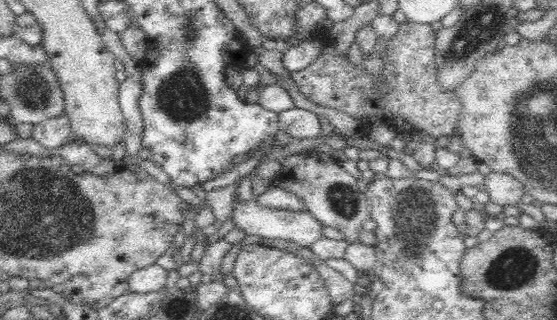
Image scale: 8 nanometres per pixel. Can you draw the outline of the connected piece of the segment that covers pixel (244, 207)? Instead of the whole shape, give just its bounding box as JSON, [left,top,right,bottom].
[231,199,323,248]

